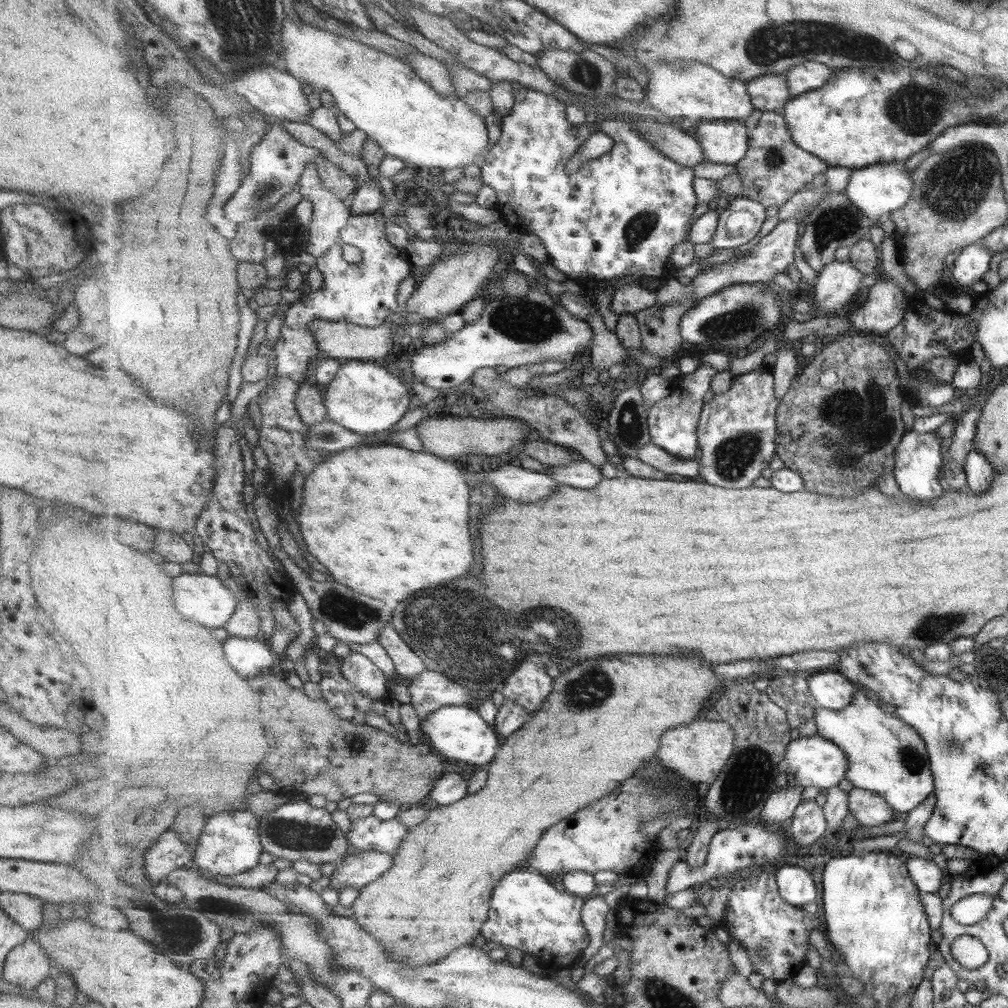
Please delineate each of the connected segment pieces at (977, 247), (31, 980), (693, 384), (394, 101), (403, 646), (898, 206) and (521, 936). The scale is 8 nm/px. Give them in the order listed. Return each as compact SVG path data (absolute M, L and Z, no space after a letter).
M982 240L963 247L953 262L951 275L959 284L961 290L968 290L972 284L981 281L983 272L989 268L991 254L984 246Z
M28 935L24 942L12 948L5 957L2 978L21 989L33 990L47 976L52 975L52 966L42 948Z
M701 356L699 358L700 363L693 373L685 375L685 378L681 380L681 398L679 402L671 402L671 406L661 406L662 402L657 402L650 408L648 408L648 421L650 424L650 435L652 436L653 444L660 446L663 450L669 452L673 456L681 459L698 459L700 452L700 444L698 441L698 426L702 417L703 410L703 396L712 390L713 379L717 376L717 369L710 366L708 363L701 361Z
M285 19L282 34L284 42L284 69L296 76L301 82L313 87L313 91L329 92L342 113L369 138L373 138L385 153L399 158L408 166L427 168L431 171L463 169L469 165L479 165L482 156L492 146L485 117L481 116L469 103L460 97L444 97L432 85L420 80L415 69L405 60L399 59L372 48L371 46L339 37L325 29L311 27L303 21Z
M392 624L383 630L378 643L392 659L396 673L403 682L408 683L427 670L423 659L401 639Z
M902 162L875 164L863 169L855 169L850 177L846 194L854 206L863 211L873 222L873 230L869 232L869 239L877 248L881 248L884 233L878 226L879 220L885 216L891 216L895 211L904 209L909 203L909 196L912 195L914 182L911 173Z
M529 868L513 869L493 889L489 918L481 929L481 937L503 946L518 948L527 954L583 954L590 945L590 934L582 920L582 908L587 898L577 897L565 890L559 892L550 877Z

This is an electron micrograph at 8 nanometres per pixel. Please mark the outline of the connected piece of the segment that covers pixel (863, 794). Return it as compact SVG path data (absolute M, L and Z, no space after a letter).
M853 787L848 795L850 813L862 826L882 827L895 819L897 812L883 795L857 787Z

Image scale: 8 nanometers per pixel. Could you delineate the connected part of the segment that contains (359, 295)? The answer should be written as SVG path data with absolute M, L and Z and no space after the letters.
M381 211L373 214L351 215L348 225L342 230L344 244L356 246L363 253L359 264L349 264L344 260L342 245L333 247L327 254L317 257L317 269L324 277L324 283L317 291L311 291L289 306L280 338L275 344L276 373L273 379L293 377L301 382L311 380L310 368L322 352L308 324L311 321L347 321L369 328L381 326L398 316L397 292L405 278L411 275L411 262L405 251L387 242L385 218Z

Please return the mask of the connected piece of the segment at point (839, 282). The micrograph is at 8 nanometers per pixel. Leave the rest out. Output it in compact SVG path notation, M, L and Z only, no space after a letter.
M851 261L848 262L831 262L827 264L825 269L817 274L817 283L815 283L815 294L813 296L813 302L817 306L822 307L828 312L835 312L836 310L843 310L846 312L851 306L851 300L853 300L853 295L860 292L861 278L863 274L851 264Z

